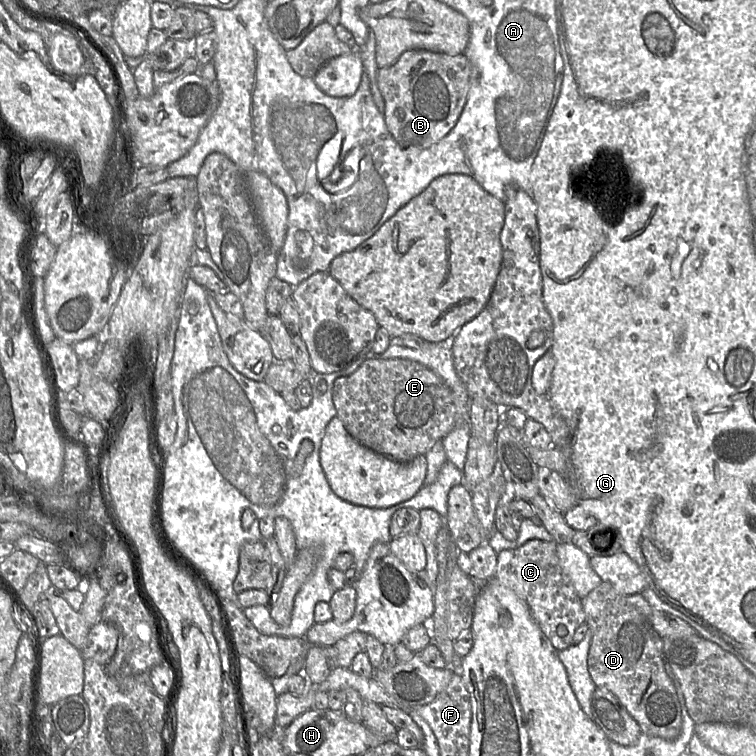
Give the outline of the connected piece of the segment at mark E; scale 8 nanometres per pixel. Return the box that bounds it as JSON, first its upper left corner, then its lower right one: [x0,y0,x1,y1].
[332,358,466,462]

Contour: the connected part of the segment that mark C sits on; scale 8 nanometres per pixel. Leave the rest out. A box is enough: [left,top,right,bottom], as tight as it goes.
[494,539,585,651]

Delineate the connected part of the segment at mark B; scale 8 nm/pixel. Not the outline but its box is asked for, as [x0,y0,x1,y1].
[377,50,471,149]

